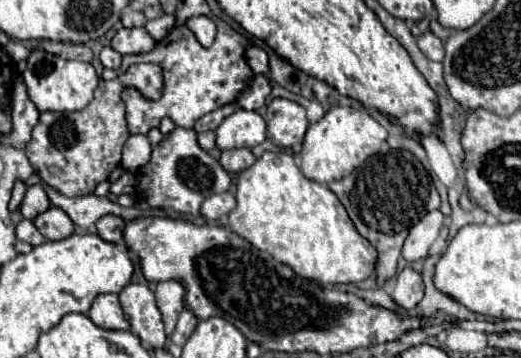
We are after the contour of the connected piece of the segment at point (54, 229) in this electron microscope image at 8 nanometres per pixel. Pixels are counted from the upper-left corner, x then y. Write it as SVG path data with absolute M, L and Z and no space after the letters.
M55 206L39 214L33 220L33 224L47 240L63 240L75 232L75 224L71 222L71 218L61 208L55 208Z

